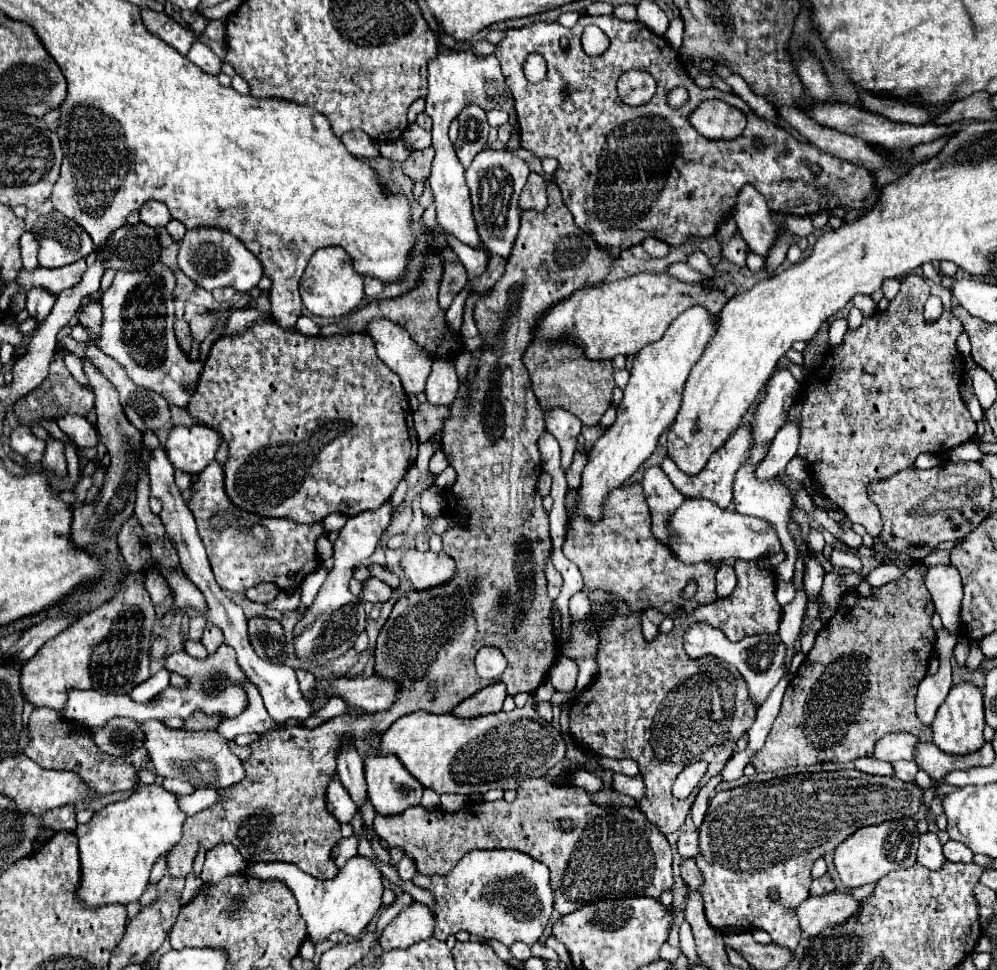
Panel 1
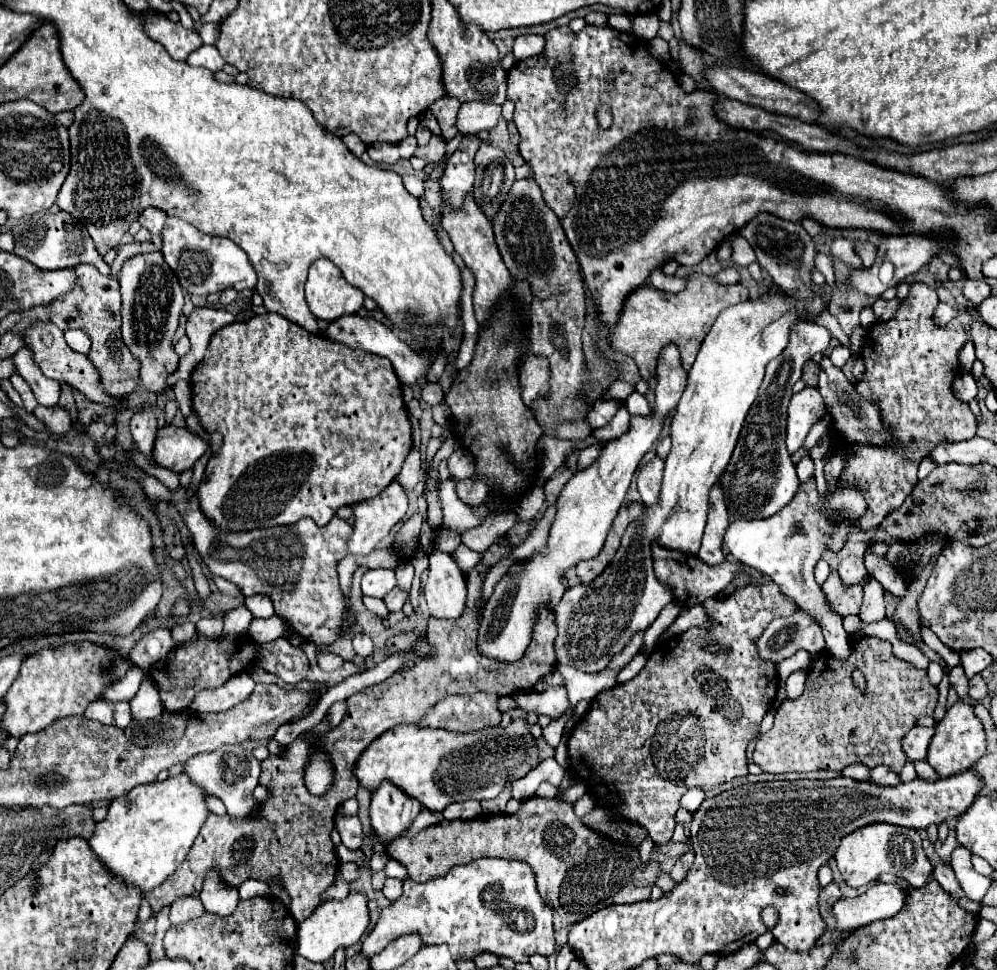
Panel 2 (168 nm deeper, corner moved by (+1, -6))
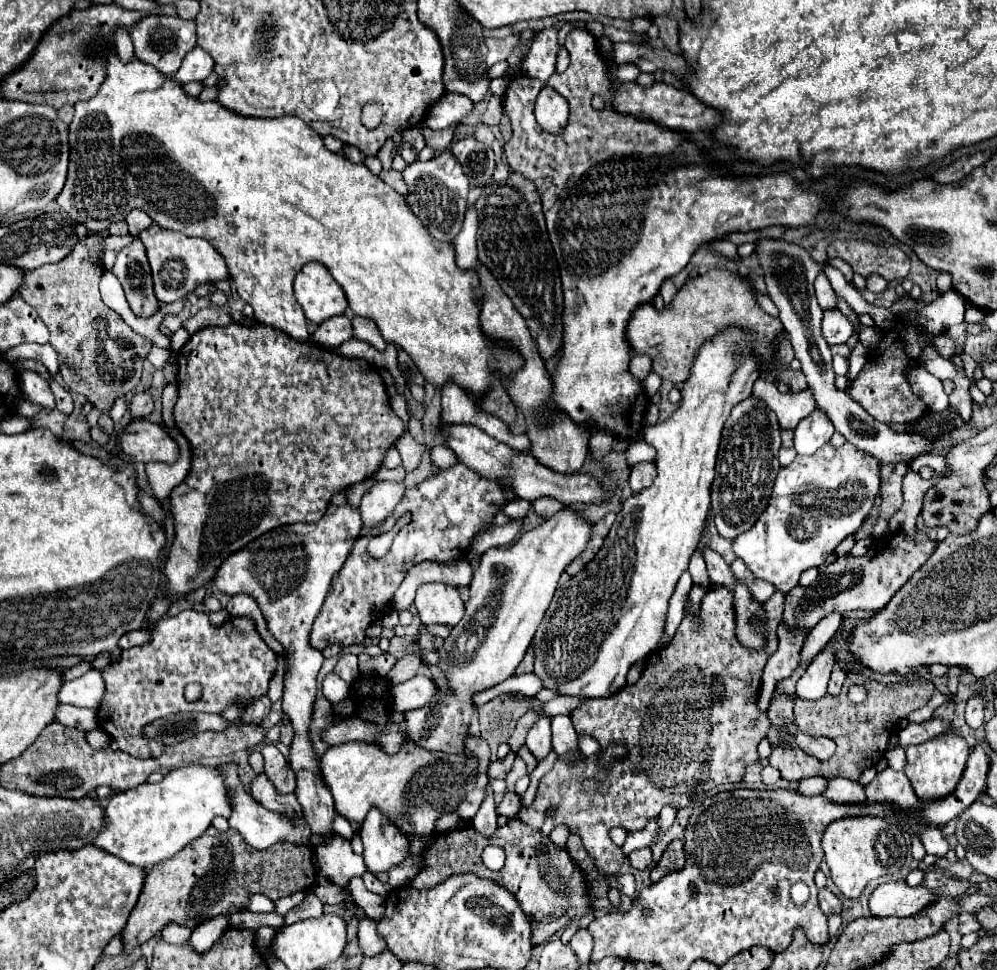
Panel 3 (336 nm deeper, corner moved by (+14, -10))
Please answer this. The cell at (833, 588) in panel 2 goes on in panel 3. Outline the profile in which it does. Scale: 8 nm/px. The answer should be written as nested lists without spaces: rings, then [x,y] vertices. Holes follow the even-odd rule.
[[[893,533],[885,535],[885,541],[883,539],[873,541],[873,545],[863,557],[851,557],[851,555],[839,557],[835,563],[829,563],[825,569],[821,569],[819,577],[815,579],[817,583],[809,587],[797,585],[793,591],[785,595],[785,613],[781,623],[793,627],[793,631],[809,633],[823,617],[831,613],[847,615],[853,609],[879,611],[929,559],[935,547],[937,543],[929,541],[925,533],[917,533],[915,539],[909,539],[901,533]]]

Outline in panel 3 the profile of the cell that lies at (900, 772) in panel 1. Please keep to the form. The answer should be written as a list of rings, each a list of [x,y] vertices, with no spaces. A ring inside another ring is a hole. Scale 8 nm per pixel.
[[[831,779],[823,795],[827,799],[833,799],[835,803],[863,803],[865,787],[859,781],[851,781],[851,779]]]

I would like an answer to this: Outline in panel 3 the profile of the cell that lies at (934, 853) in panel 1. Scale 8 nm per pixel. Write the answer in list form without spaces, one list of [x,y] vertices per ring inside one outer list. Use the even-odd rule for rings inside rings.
[[[965,911],[959,915],[959,931],[961,931],[961,935],[967,935],[967,933],[979,931],[979,929],[981,929],[981,925],[979,925],[979,921],[975,919],[975,915],[965,913]]]

